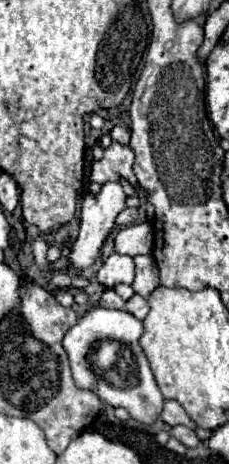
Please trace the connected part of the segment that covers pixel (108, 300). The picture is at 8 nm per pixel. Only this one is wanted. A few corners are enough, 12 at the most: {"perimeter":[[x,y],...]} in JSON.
{"perimeter":[[114,288],[104,290],[100,298],[102,308],[124,306],[124,300],[116,294]]}

